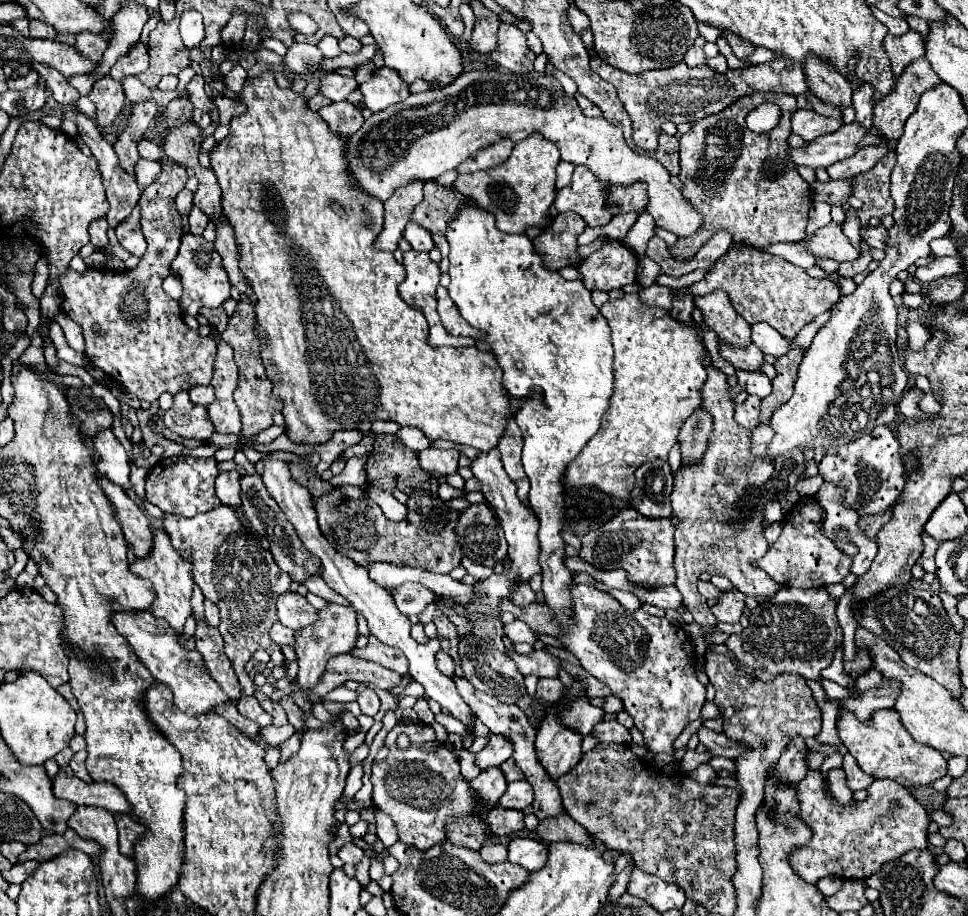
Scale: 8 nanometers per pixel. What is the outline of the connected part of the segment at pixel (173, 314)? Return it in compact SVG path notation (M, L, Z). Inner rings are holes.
M164 160L160 176L142 190L138 206L142 210L142 232L146 236L148 250L140 258L140 264L134 270L126 270L123 274L106 268L88 268L84 272L76 272L68 268L64 276L60 276L60 288L64 294L62 310L76 324L82 326L84 340L86 340L86 356L90 358L90 362L100 370L104 370L106 374L110 374L112 378L120 380L128 392L136 394L140 400L146 400L146 402L154 402L162 392L176 394L180 390L190 390L196 384L210 384L212 370L214 370L216 342L210 336L200 338L198 332L190 330L184 324L184 316L180 312L178 300L170 298L162 290L162 282L170 274L170 262L176 258L176 252L180 248L182 216L176 212L174 198L184 188L186 180L188 180L188 174L180 164L172 160ZM94 324L100 326L100 336L92 330Z

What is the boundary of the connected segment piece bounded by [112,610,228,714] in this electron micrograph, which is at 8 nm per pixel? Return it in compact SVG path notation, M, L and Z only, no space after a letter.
M148 610L130 612L130 614L116 612L112 616L112 624L116 626L116 630L122 636L126 636L126 640L136 650L136 654L140 656L140 662L150 670L150 674L158 682L172 688L176 706L180 706L180 710L184 710L188 714L202 714L206 710L214 710L216 704L228 700L228 696L222 692L222 688L208 676L200 652L198 650L184 652L184 648L180 648L180 644L176 640L176 632L172 632L172 628L168 628L168 624L164 624L164 620L154 618L152 612L148 612Z

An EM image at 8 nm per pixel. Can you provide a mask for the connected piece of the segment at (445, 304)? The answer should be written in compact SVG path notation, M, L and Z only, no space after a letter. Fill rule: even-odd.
M438 286L438 292L436 292L436 298L438 298L438 314L440 314L440 320L444 324L444 328L454 334L454 336L470 336L474 340L484 340L484 334L482 330L476 330L472 328L458 312L456 304L452 304L452 298L448 296L448 290L444 286Z

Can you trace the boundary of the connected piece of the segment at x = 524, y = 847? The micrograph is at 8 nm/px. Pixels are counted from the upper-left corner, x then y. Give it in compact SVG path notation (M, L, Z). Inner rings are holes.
M516 836L508 846L508 860L528 868L530 872L540 870L548 862L548 846L536 838Z

